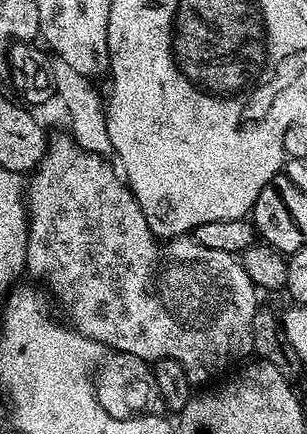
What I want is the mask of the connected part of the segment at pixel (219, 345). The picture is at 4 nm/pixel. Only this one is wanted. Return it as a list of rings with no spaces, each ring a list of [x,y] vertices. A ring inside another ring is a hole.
[[[70,135],[59,136],[50,141],[43,160],[30,173],[25,184],[25,203],[27,206],[27,267],[26,275],[38,282],[49,293],[50,299],[63,311],[62,319],[85,338],[96,340],[104,349],[133,354],[137,358],[154,362],[157,360],[176,360],[181,362],[192,378],[198,376],[215,376],[218,372],[226,373],[230,364],[238,365],[246,361],[254,353],[253,318],[257,311],[255,283],[245,274],[242,263],[232,253],[221,250],[209,250],[209,246],[201,246],[190,235],[174,240],[161,242],[149,230],[149,222],[145,222],[145,214],[135,200],[135,195],[127,187],[124,177],[117,171],[110,159],[98,156],[95,152],[87,152]]]

